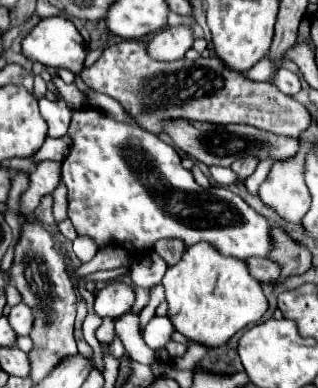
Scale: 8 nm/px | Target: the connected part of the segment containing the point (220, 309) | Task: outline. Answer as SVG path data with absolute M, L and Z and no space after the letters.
M205 242L189 246L181 260L169 266L163 286L169 304L167 316L173 320L175 330L211 348L223 346L243 326L259 322L267 310L261 282L249 274L247 262L235 256L223 256L215 246Z

